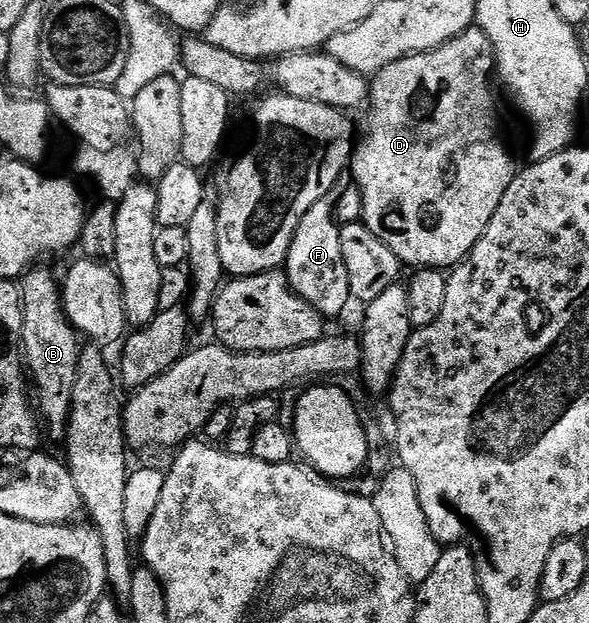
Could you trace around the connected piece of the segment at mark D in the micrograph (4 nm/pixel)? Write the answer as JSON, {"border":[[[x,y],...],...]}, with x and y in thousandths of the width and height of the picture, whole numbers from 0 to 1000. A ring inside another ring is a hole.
{"border":[[[803,43],[750,75],[676,95],[630,125],[625,189],[598,242],[594,284],[598,278],[603,302],[615,311],[615,360],[676,409],[681,427],[761,435],[789,419],[805,390],[832,364],[859,300],[873,294],[879,263],[856,222],[856,201],[835,151],[840,108],[832,63],[813,43]]]}

